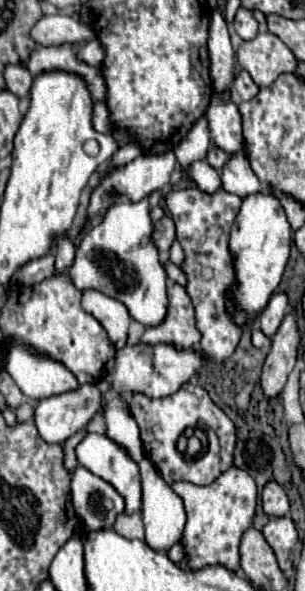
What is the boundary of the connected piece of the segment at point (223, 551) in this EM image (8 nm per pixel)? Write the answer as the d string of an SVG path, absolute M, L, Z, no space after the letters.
M230 468L222 476L218 476L208 486L196 486L190 482L174 482L172 490L184 500L186 506L186 530L184 530L184 550L188 556L188 566L198 570L210 564L222 564L228 570L240 568L238 544L244 530L252 526L254 510L256 510L256 484L254 480L240 468Z

